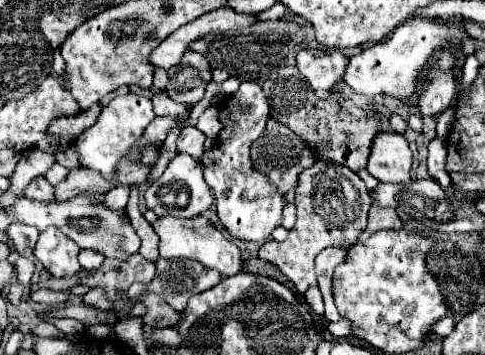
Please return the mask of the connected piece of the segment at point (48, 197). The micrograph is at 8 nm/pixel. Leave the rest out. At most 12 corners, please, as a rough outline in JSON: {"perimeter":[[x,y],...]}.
{"perimeter":[[43,177],[25,187],[23,197],[55,201],[53,187]]}

